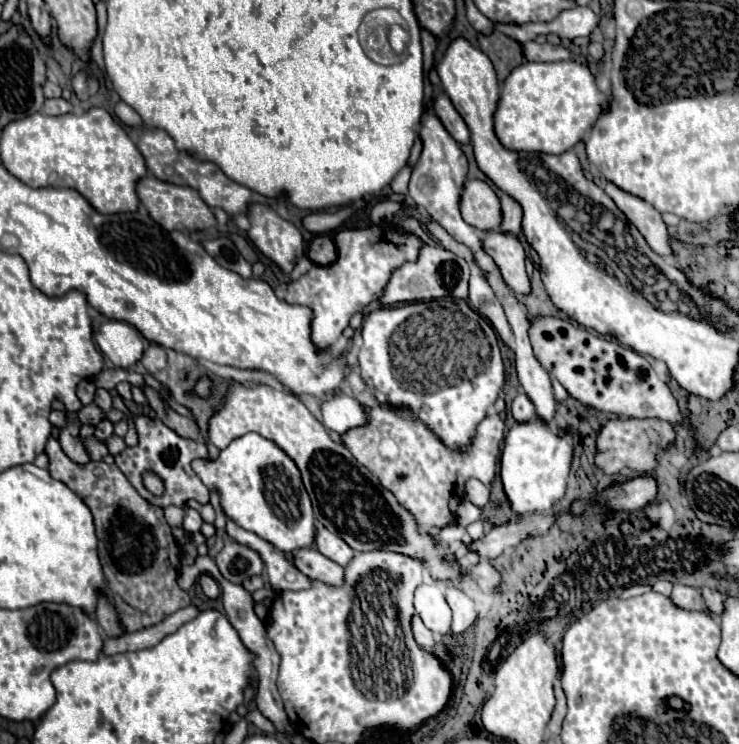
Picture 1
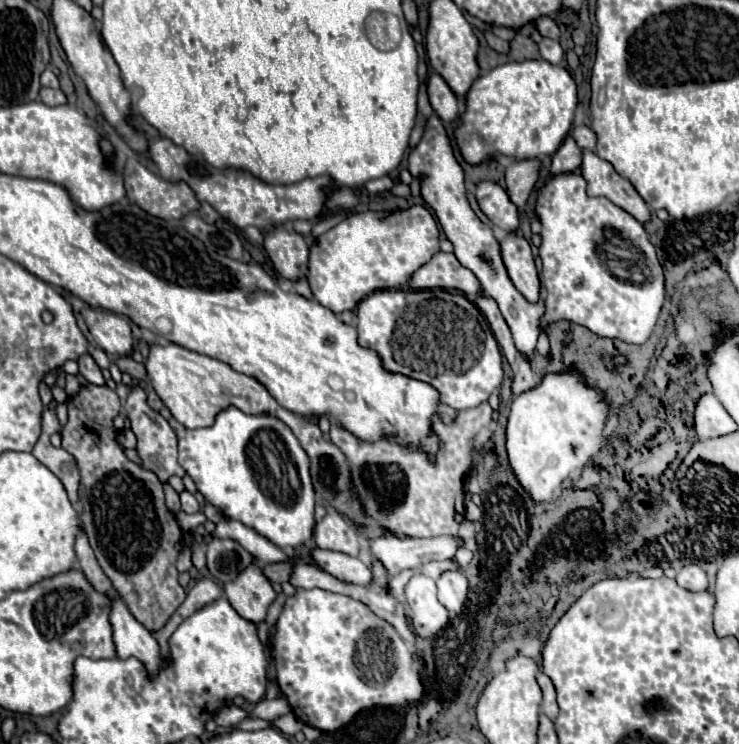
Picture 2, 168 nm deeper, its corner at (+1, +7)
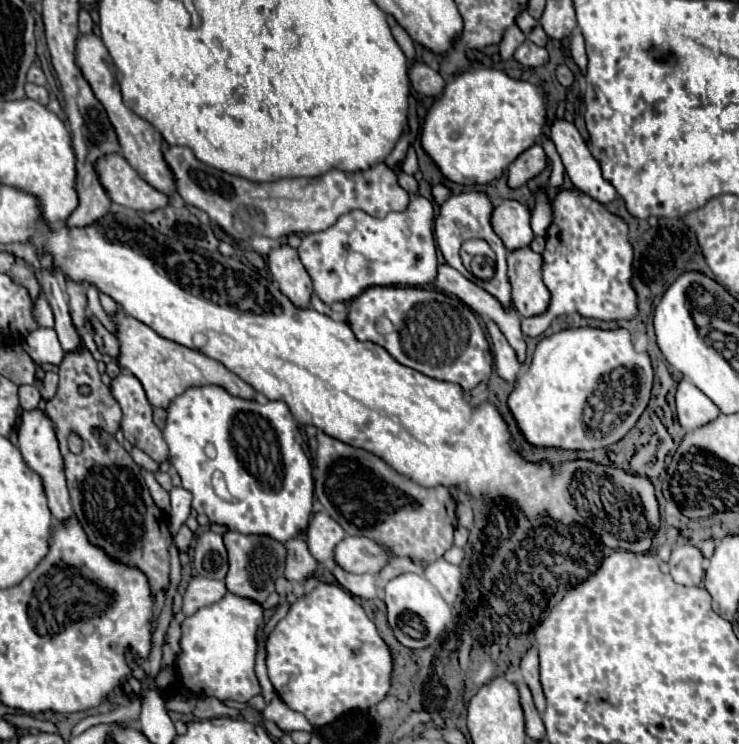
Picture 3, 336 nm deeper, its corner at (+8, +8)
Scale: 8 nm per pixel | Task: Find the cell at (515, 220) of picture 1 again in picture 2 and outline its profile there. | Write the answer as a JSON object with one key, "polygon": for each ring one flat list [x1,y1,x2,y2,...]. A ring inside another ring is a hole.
{"polygon":[[522,160,522,162,512,162,506,168,508,196,518,206,518,210,526,206,528,196,540,178,540,166,542,166,540,160]]}

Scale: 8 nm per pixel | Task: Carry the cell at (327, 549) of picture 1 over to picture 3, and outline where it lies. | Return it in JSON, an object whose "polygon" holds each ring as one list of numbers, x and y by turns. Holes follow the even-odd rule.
{"polygon":[[315,513,307,527,307,545,311,555,321,561,329,563,335,555,337,543,345,537,345,531,337,521,333,521,327,513]]}

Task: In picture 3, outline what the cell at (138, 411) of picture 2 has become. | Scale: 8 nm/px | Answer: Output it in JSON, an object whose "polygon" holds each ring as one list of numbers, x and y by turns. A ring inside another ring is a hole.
{"polygon":[[121,373,119,377,113,379,113,383,111,383,111,393,113,393,113,397,117,399,117,403,119,403,121,409,123,409,121,429,123,429,123,433,125,433,125,439,127,439,131,445,139,447,141,451,145,451,153,461,165,463,165,461,169,459,169,449,167,449,167,443,165,443,165,439,163,439,163,433,161,433,161,431,157,429,157,425,153,423,151,405,149,405,147,397,145,397,145,391,143,391,139,379,137,379,135,375,131,375,131,373]]}

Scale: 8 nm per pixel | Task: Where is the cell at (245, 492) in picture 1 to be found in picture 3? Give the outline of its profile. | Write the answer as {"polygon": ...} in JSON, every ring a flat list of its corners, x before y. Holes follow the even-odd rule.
{"polygon":[[207,385,207,387,195,387,195,389,187,389,183,395,179,395,167,409,167,425,163,429,163,437,165,437,165,443,169,445,169,453,171,453,171,463,175,467,175,471,179,473,181,481,183,481,183,487,193,495,193,509,197,509,197,513,205,513,209,517,211,523,221,523,221,525,227,525,231,531,237,531,237,533,245,533,245,535,267,535,279,543,285,543,293,537,297,537,299,533,303,533,307,529,307,523,309,523,309,517,311,517,311,507,313,507,313,477,311,477,311,463,303,451,303,437,301,437,301,431,293,419,293,415,289,413,287,405,283,401,245,401,245,399,239,399,239,397,231,397,229,393,225,393,225,389,217,387,217,385],[233,421,235,421,235,453,233,453,233,435,231,435,231,427,233,427],[211,443,215,449,217,449,217,455,215,459,209,459,205,455,205,445],[213,471,221,471,223,477,225,477,225,483,227,483,227,489,231,493,231,497,235,499,233,503,227,503,223,501,221,497,217,497,213,493,213,485,211,485,211,477,213,477]]}

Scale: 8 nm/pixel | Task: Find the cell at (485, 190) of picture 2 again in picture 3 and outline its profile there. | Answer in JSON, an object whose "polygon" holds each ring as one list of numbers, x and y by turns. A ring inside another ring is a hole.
{"polygon":[[505,199,493,207,491,225,509,251,527,247,533,239,533,231,529,225,529,209,513,199]]}

